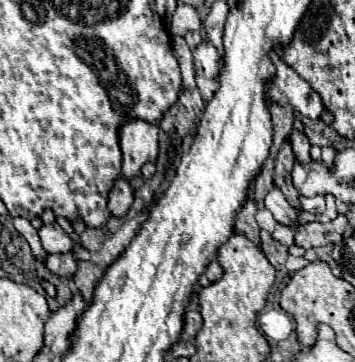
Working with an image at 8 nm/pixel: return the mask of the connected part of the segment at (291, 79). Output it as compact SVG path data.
M273 50L269 52L269 60L273 62L277 72L275 78L267 82L267 96L277 104L283 104L285 100L307 118L319 118L323 112L323 102L319 94Z

